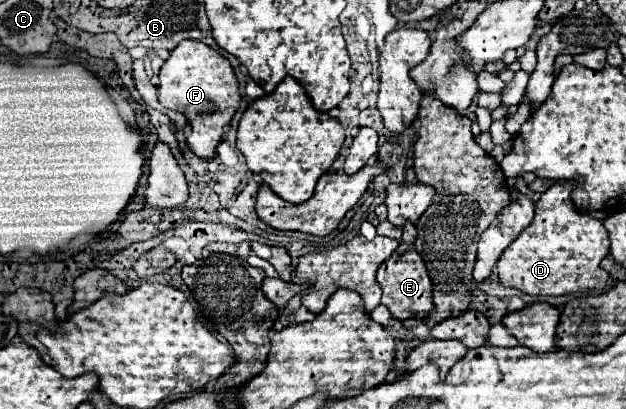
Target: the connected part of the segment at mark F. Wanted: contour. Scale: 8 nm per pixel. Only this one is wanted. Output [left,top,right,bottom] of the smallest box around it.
[158,40,240,160]

